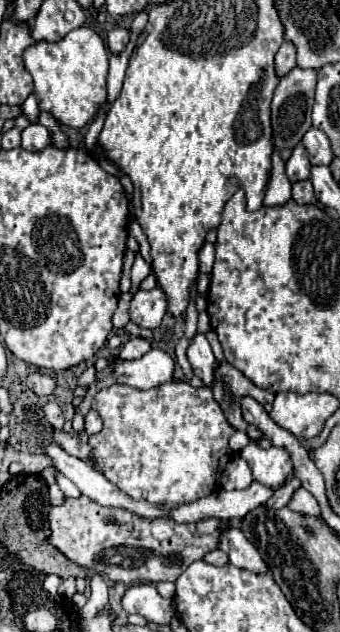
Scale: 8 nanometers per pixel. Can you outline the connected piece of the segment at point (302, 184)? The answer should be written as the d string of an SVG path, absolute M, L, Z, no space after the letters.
M310 179L306 181L298 181L292 185L292 199L296 203L316 203L316 195L314 195L314 187L310 183Z

